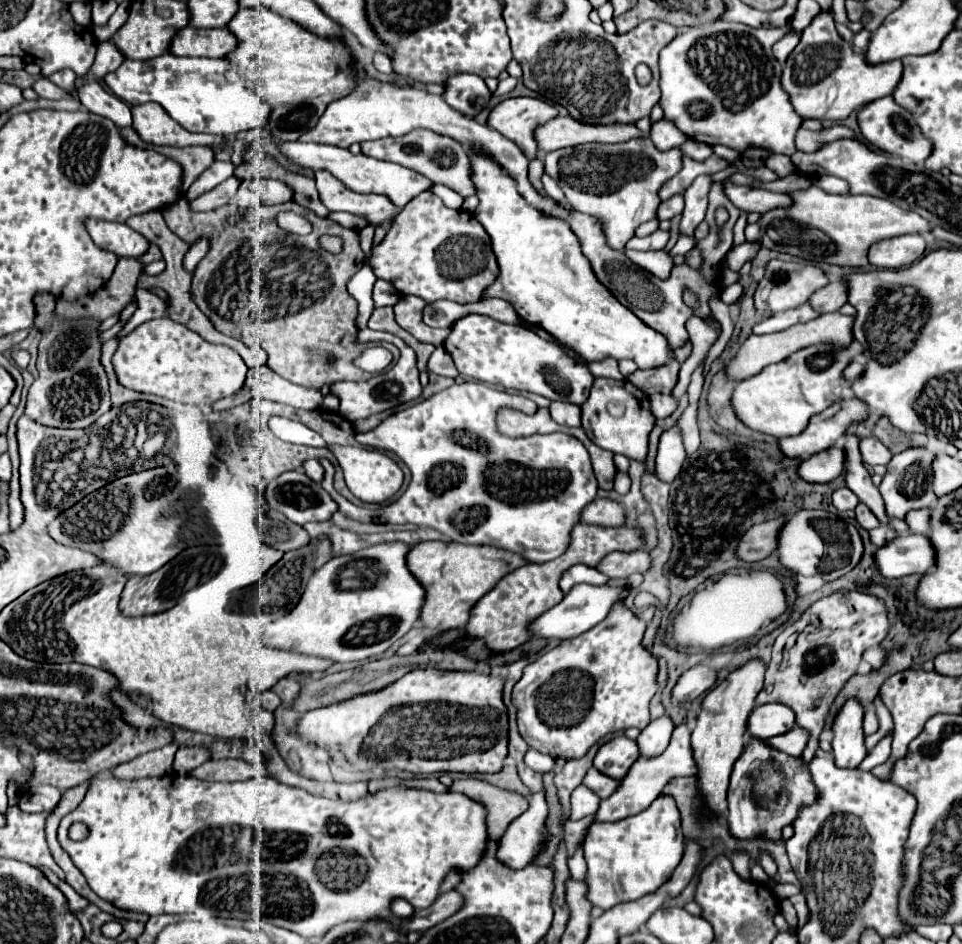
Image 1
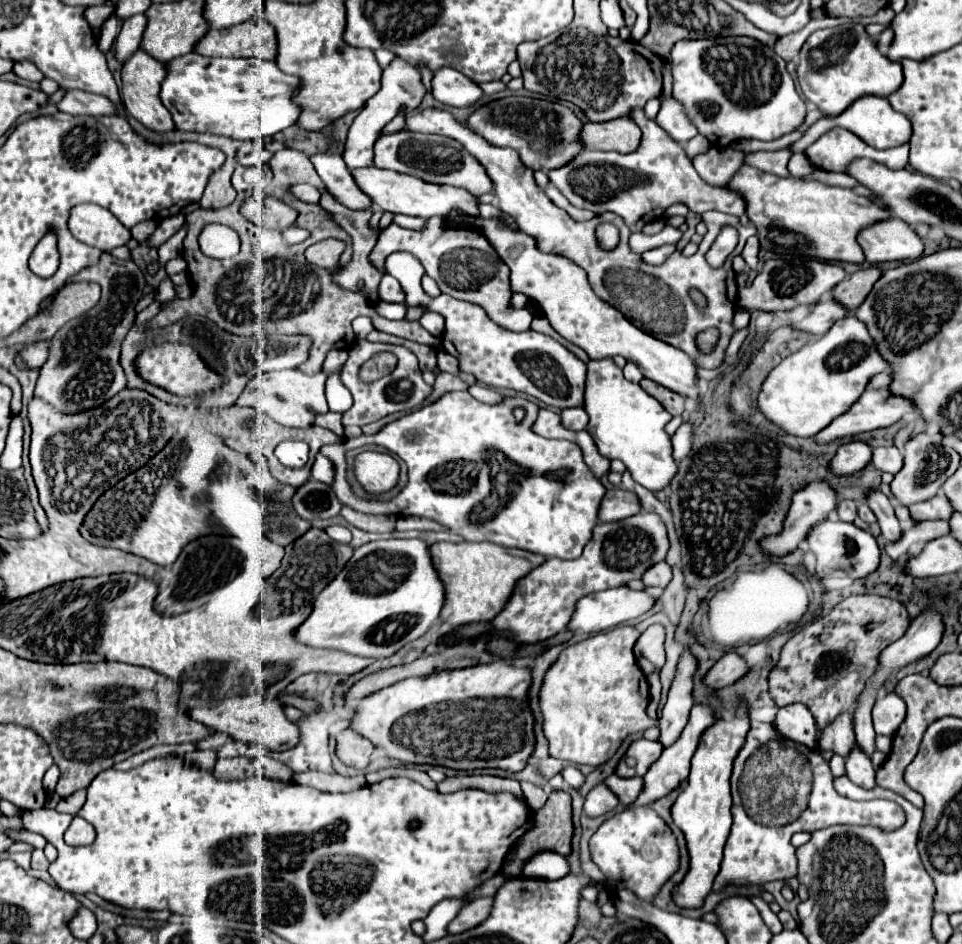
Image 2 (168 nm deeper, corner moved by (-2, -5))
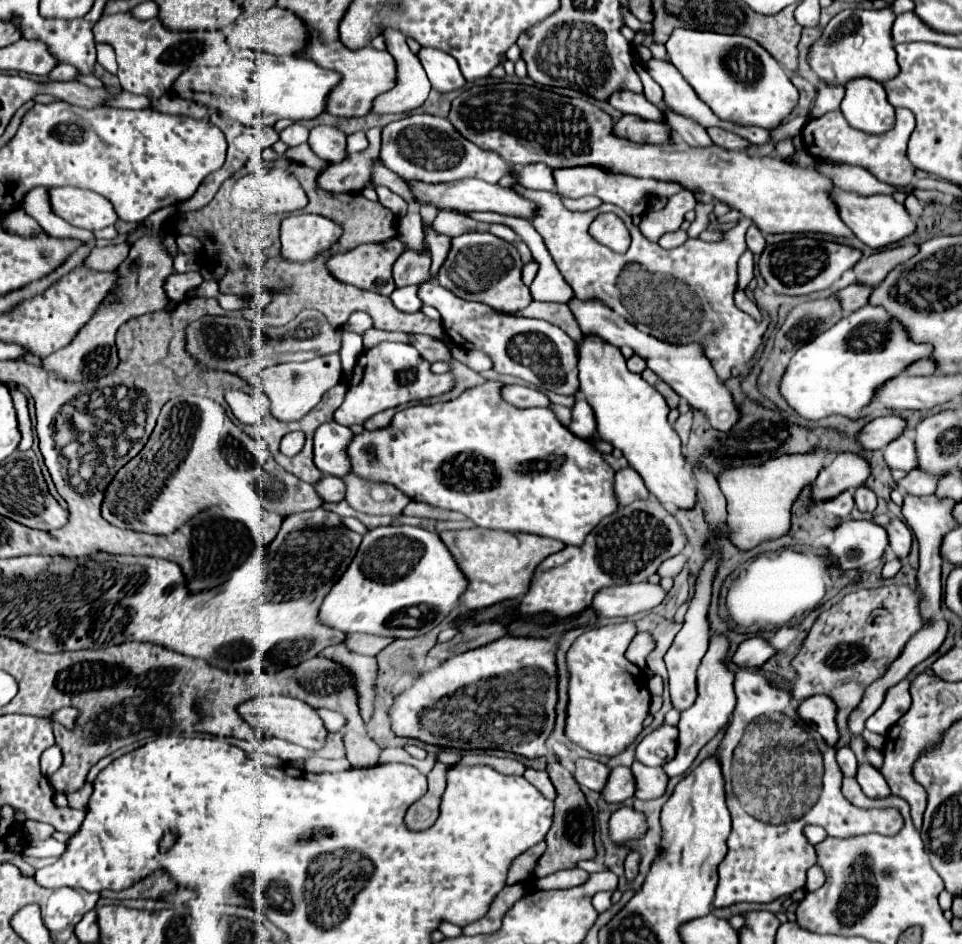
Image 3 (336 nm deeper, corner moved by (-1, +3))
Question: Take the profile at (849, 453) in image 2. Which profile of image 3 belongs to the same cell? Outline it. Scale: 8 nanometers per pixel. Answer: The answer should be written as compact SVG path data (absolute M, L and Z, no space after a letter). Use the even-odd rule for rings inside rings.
M882 416L872 420L864 426L864 430L858 434L858 440L862 448L866 450L880 450L886 448L892 440L896 440L906 428L906 418L902 416Z

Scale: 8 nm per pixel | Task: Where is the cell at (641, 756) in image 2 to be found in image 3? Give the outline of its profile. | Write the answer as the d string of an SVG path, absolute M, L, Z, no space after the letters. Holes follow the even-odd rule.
M662 724L658 730L642 738L642 742L636 748L636 760L646 766L664 766L676 756L676 744L678 728Z

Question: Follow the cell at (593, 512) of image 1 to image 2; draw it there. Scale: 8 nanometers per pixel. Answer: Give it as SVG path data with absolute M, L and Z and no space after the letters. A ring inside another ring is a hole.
M609 490L599 506L599 522L617 522L625 520L641 510L639 500L633 492L627 490Z

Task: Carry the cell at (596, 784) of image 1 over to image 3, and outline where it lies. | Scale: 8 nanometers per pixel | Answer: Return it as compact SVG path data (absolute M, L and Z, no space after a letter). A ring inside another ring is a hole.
M634 762L632 772L636 778L636 798L654 800L666 792L668 776L662 768L650 768L640 762Z

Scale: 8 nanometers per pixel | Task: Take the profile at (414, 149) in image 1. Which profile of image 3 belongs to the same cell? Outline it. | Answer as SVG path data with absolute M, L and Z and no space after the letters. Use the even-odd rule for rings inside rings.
M414 114L386 124L382 128L380 160L404 180L420 180L426 184L444 184L462 178L480 178L496 184L502 176L512 172L512 166L496 152L480 150L476 144L460 136L446 118L432 114Z

